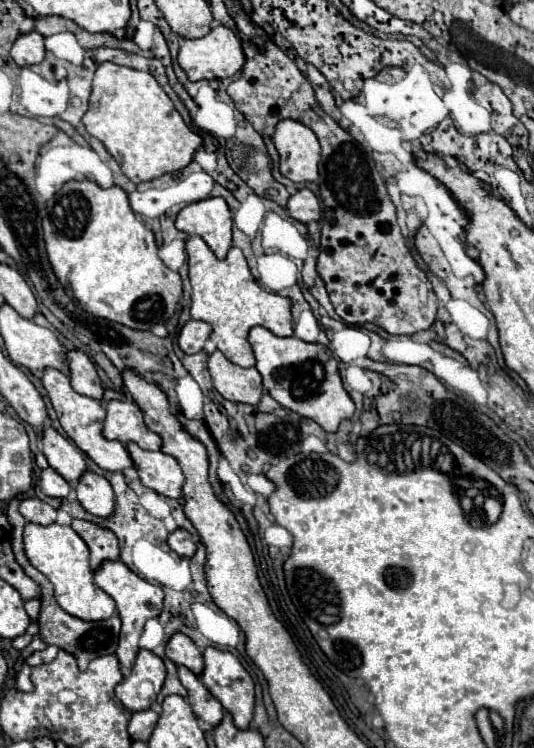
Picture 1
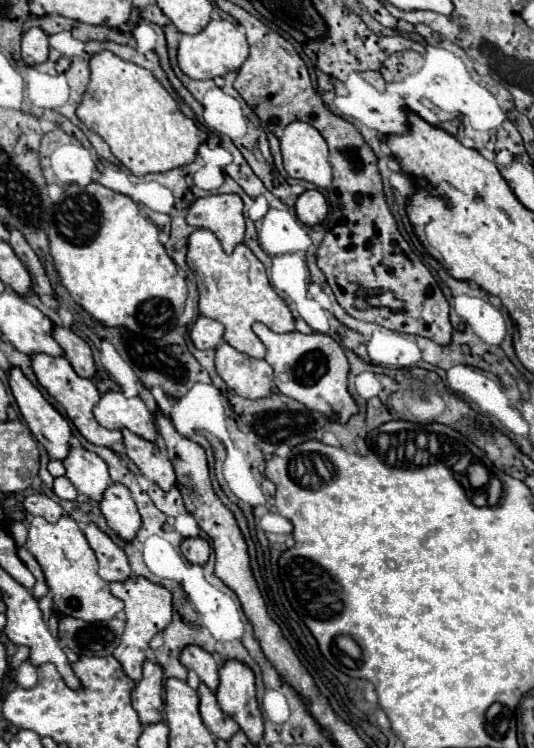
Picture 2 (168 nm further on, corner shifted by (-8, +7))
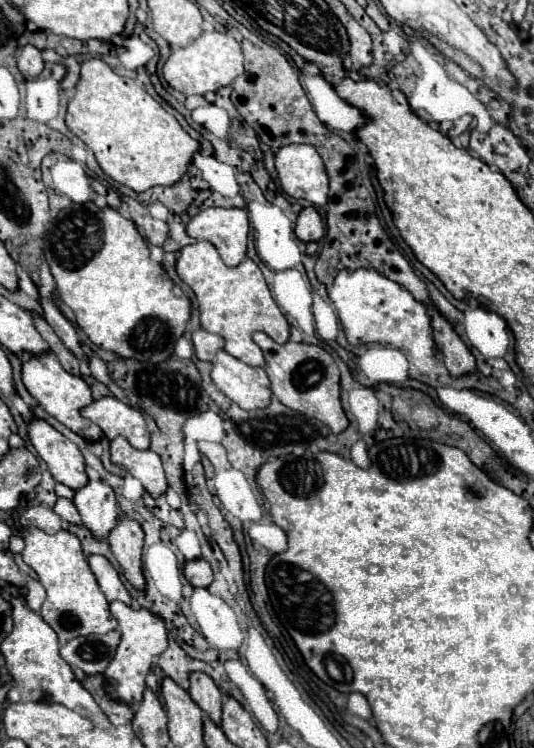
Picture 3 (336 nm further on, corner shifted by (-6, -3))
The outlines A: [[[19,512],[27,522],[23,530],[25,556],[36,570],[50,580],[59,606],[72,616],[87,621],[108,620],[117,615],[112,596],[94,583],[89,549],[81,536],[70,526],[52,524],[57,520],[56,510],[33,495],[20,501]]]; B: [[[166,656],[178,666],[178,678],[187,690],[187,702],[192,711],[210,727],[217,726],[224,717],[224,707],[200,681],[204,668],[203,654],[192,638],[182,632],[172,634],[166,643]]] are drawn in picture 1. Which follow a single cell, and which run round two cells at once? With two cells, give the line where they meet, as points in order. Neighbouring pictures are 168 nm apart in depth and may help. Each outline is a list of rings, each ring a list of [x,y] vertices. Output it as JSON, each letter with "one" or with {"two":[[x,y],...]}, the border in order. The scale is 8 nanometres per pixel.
{"A":{"two":[[26,520],[44,525],[51,524]]},"B":{"two":[[178,666],[184,665],[188,667],[199,677]]}}

